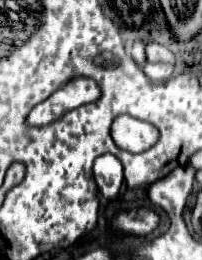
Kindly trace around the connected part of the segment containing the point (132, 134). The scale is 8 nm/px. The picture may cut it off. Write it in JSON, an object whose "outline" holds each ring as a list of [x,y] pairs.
{"outline":[[[122,114],[111,125],[111,137],[121,149],[139,153],[149,149],[157,141],[159,133],[151,123]]]}

